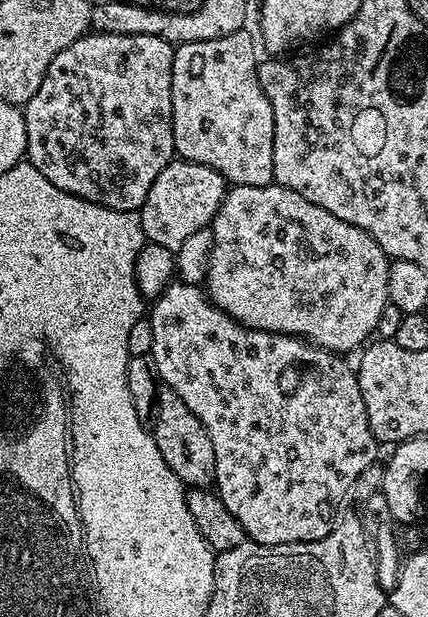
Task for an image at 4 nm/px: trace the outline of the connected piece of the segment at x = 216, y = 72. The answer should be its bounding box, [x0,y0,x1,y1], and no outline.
[171,29,275,187]

